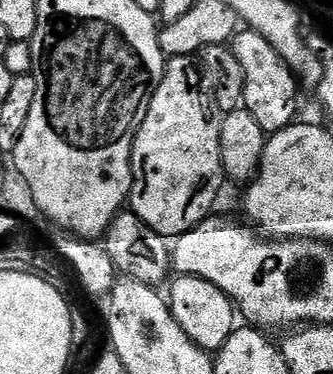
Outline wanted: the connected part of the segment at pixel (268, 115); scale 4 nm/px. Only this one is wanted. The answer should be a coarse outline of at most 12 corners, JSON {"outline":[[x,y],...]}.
{"outline":[[259,32],[233,37],[242,104],[260,130],[290,127],[295,69]]}

